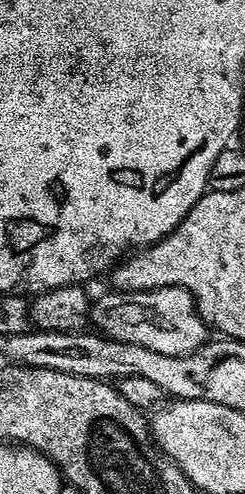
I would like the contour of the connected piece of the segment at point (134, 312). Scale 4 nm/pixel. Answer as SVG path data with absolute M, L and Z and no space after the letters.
M159 287L153 291L111 293L93 302L90 319L99 334L130 345L154 349L154 353L170 353L170 357L189 355L200 350L210 339L210 328L205 323L196 299L181 287Z

